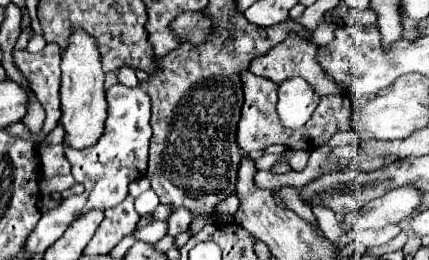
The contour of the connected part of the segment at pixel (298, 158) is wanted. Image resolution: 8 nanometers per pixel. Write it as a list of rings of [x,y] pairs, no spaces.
[[[294,151],[292,157],[288,159],[288,163],[290,163],[290,167],[294,171],[302,171],[306,167],[306,163],[308,163],[308,157],[310,157],[310,151]]]

